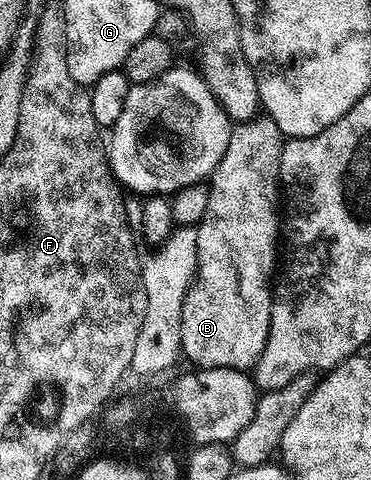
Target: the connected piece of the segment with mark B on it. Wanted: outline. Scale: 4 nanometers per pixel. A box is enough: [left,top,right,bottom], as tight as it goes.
[181,116,286,371]

